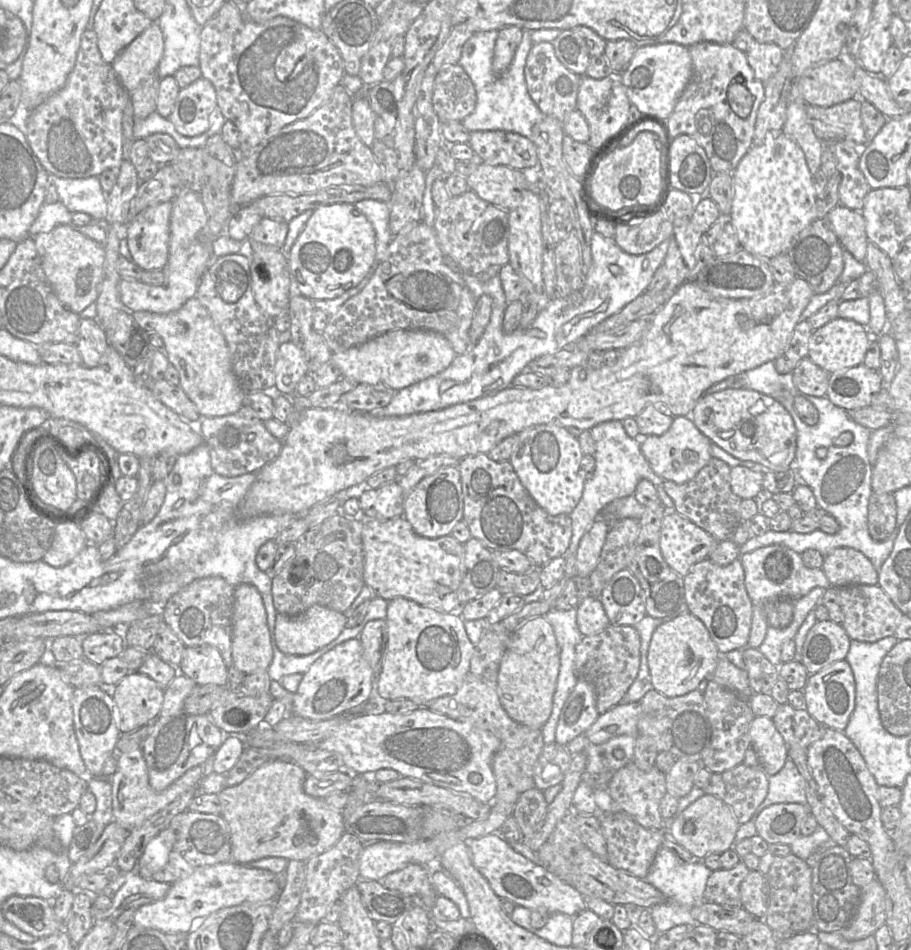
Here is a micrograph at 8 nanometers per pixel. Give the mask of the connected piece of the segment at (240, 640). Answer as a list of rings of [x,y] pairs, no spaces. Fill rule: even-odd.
[[[242,583],[234,588],[231,647],[233,666],[246,675],[267,670],[273,658],[263,599],[257,588],[251,584]]]

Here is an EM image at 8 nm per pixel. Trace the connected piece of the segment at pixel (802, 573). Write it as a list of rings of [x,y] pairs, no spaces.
[[[775,544],[756,549],[740,556],[745,574],[745,587],[753,605],[752,623],[748,647],[758,648],[762,644],[769,628],[765,616],[765,604],[771,600],[791,599],[793,601],[805,596],[813,588],[831,587],[824,571],[807,568],[803,564],[802,556],[792,549]]]

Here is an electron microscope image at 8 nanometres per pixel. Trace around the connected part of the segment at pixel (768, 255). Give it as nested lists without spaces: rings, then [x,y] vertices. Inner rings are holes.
[[[782,130],[771,131],[762,144],[753,144],[733,171],[733,200],[729,221],[735,228],[742,249],[770,260],[785,253],[795,237],[817,219],[816,190],[805,154]]]

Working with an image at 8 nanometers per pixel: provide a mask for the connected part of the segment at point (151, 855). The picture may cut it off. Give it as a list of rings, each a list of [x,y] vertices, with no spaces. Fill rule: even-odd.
[[[170,827],[155,836],[138,860],[137,873],[144,879],[151,879],[156,872],[162,870],[168,863],[175,840],[176,833]]]

